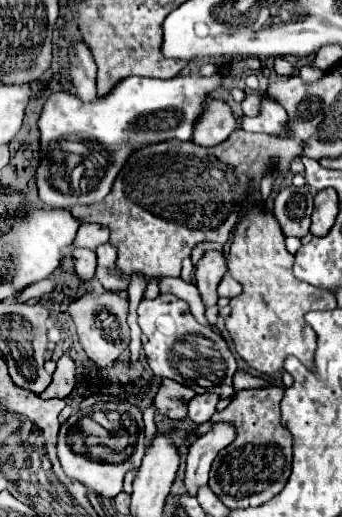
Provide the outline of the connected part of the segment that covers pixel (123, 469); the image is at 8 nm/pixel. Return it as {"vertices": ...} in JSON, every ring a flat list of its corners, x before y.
{"vertices":[[69,422,63,424,63,428,59,432,59,446,57,446,59,460,61,460,65,474,69,478,75,478,83,486,91,488,93,492,97,492,103,498,115,498,123,490,121,488,123,476,129,470,137,470,141,458,145,455,146,444,143,429,137,433,133,454,121,464,107,464,107,462,91,460,85,454,75,454,67,442,67,434,69,434]]}

